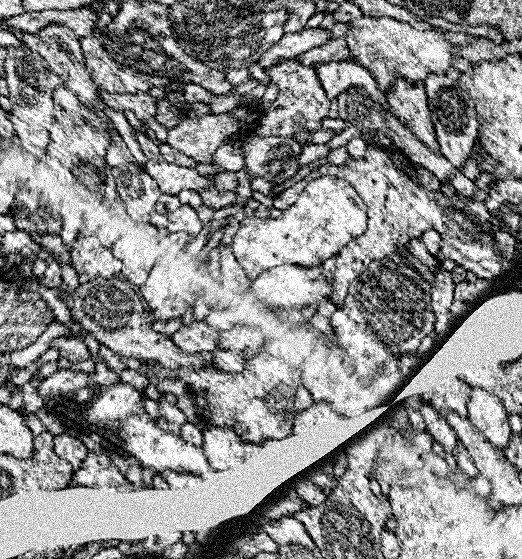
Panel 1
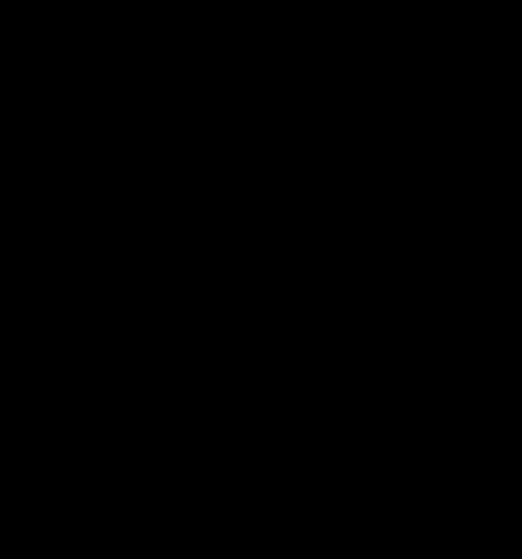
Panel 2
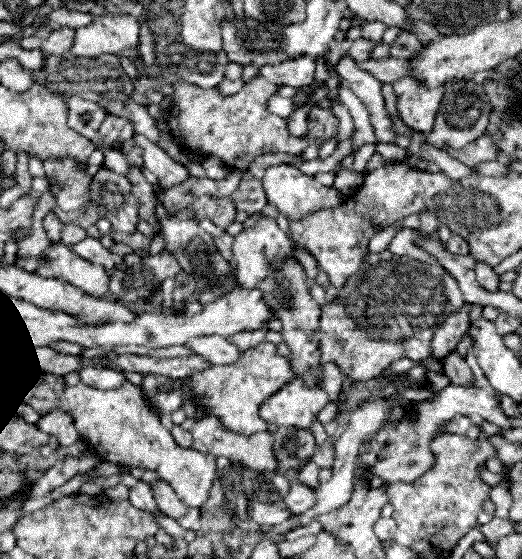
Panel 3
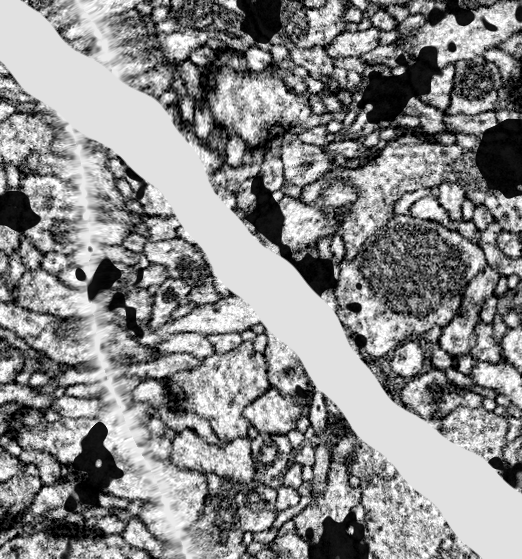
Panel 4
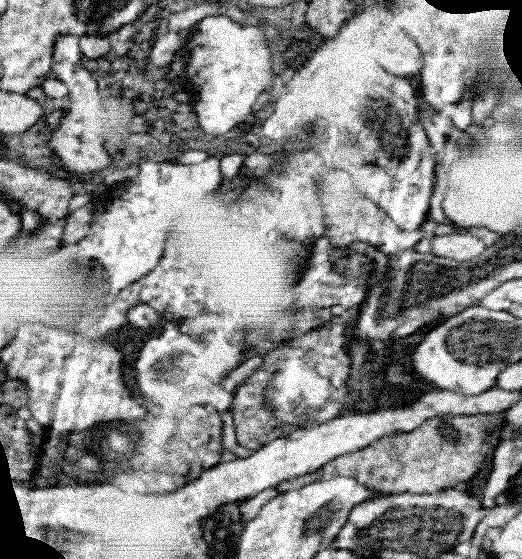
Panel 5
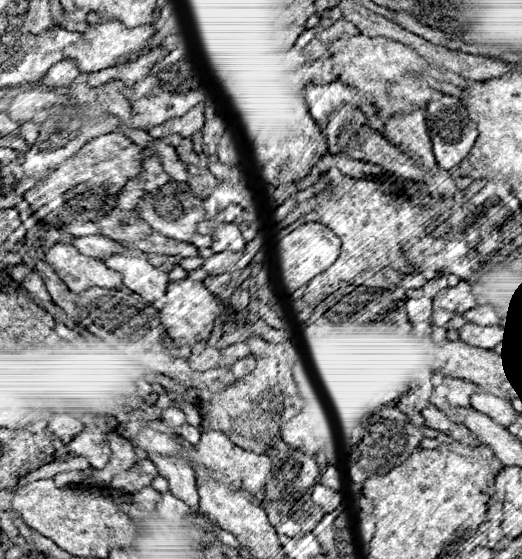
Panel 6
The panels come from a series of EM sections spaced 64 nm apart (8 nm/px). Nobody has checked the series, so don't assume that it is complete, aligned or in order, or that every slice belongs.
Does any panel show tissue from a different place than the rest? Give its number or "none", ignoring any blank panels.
5

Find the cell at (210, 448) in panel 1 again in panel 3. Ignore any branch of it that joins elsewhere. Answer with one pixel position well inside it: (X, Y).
(211, 437)

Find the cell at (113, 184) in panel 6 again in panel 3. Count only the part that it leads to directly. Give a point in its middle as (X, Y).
(72, 204)

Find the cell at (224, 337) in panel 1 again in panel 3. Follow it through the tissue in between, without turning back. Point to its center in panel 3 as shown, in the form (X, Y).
(245, 340)

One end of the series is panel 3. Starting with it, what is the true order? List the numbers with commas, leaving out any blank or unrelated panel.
3, 4, 1, 6

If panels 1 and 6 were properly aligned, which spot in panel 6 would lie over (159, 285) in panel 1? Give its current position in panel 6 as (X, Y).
(179, 302)

